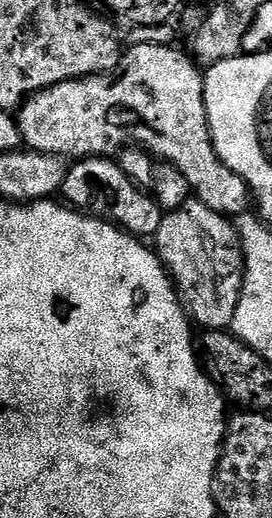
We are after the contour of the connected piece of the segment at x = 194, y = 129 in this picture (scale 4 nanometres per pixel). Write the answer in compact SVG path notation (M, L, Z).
M139 44L122 53L117 67L107 74L67 80L25 99L16 111L22 143L38 154L56 154L66 160L113 156L128 146L140 146L154 159L169 162L187 176L190 191L207 208L226 216L240 216L250 209L249 185L219 160L209 131L205 107L205 79L200 65L173 46Z

